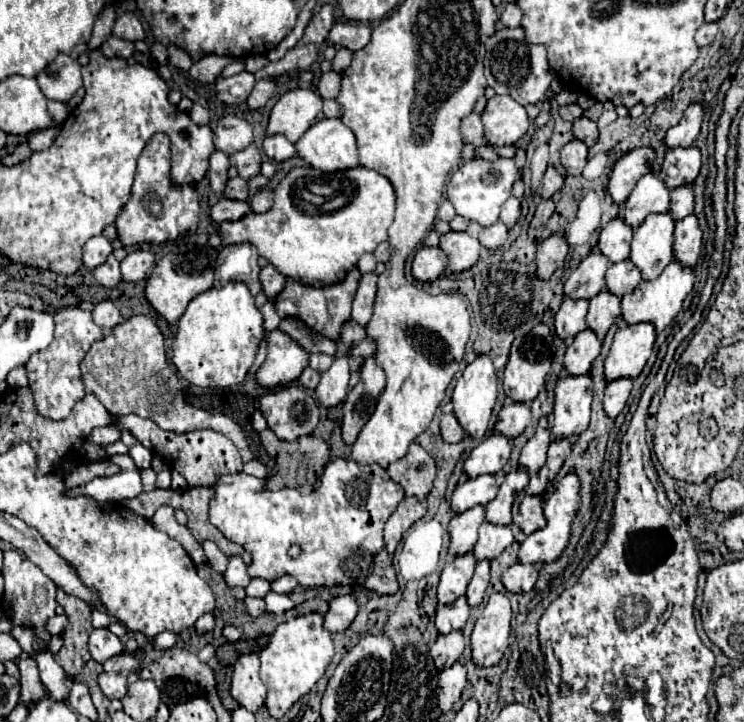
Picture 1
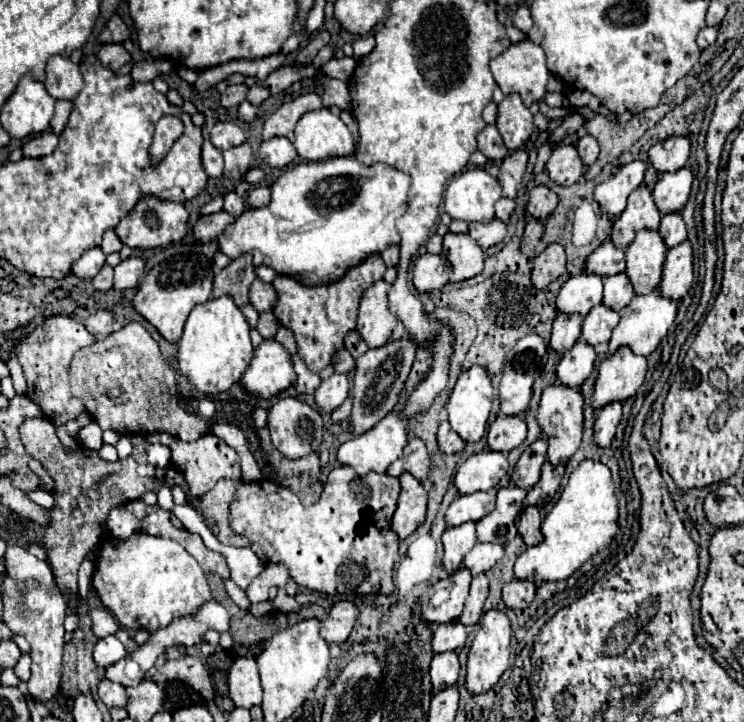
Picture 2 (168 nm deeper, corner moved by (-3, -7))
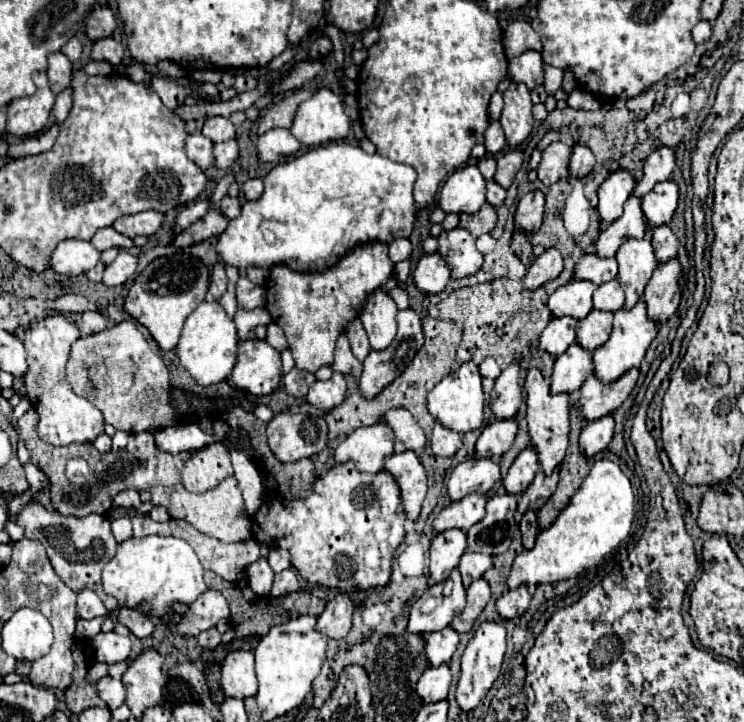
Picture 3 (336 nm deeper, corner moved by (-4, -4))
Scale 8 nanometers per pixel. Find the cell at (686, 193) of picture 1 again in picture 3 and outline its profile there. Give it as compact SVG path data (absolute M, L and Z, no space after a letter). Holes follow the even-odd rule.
M659 226L651 232L651 244L657 254L657 262L667 262L677 256L677 238L669 226Z

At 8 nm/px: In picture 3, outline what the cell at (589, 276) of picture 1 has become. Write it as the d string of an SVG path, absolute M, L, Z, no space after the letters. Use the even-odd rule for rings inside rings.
M571 280L569 284L561 286L551 298L549 298L549 310L555 318L561 318L561 316L571 316L571 318L577 318L577 320L583 320L591 310L593 310L593 304L591 304L591 296L593 296L593 290L597 286L593 282L587 282L587 280Z

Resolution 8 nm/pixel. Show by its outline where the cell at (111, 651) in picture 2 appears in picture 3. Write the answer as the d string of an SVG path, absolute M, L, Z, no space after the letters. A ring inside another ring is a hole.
M99 632L91 640L93 656L97 662L115 664L123 662L131 654L131 640L127 636L119 636L117 632Z

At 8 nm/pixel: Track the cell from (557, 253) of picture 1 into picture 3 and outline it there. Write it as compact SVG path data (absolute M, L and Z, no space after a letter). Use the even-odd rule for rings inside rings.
M549 248L539 258L535 258L533 264L527 268L523 286L527 290L537 290L541 284L557 278L561 270L563 270L563 256L559 254L559 250Z

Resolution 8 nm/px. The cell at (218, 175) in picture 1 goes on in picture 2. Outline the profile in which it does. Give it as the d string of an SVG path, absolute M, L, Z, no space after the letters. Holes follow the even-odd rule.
M204 141L202 145L202 163L204 163L204 171L208 173L208 177L222 177L224 173L222 153L210 141Z

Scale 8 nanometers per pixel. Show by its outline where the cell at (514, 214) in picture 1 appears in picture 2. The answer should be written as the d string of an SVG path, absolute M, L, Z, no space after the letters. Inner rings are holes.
M502 197L498 203L496 203L496 217L504 223L510 221L510 215L514 213L514 201L508 199L508 197Z

